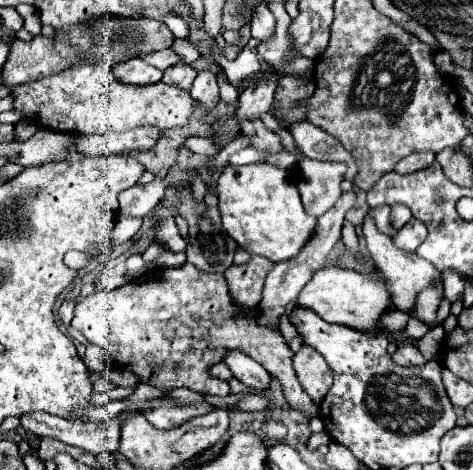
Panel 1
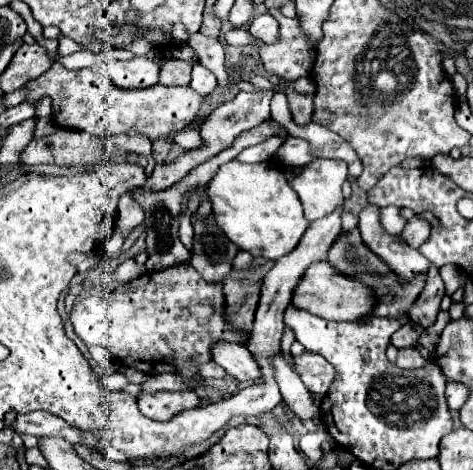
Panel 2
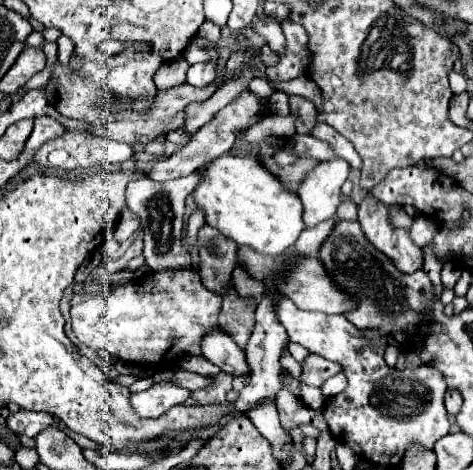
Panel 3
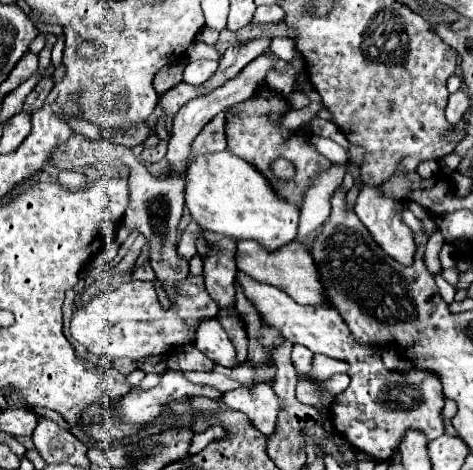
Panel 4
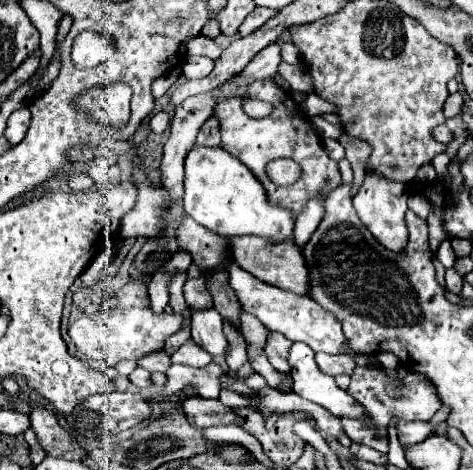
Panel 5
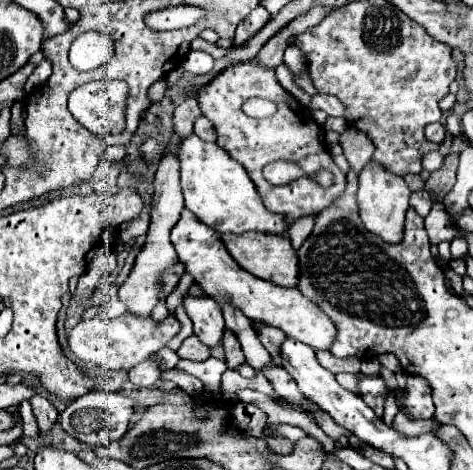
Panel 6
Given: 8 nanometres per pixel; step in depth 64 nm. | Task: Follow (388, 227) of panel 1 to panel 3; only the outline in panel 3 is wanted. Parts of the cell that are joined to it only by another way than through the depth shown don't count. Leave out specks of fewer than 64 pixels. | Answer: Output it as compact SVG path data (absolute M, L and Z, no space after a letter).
M390 206L390 224L400 226L400 228L408 228L412 224L412 218L404 212L404 208Z

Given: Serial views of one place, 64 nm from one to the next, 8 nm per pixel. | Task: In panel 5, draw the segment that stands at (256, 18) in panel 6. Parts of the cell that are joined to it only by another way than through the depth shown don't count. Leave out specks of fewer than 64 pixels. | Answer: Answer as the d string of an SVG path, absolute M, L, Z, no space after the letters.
M254 8L254 12L244 20L244 24L240 26L240 36L246 36L246 34L252 34L254 30L258 30L262 24L266 24L272 16L276 16L276 10L272 8Z

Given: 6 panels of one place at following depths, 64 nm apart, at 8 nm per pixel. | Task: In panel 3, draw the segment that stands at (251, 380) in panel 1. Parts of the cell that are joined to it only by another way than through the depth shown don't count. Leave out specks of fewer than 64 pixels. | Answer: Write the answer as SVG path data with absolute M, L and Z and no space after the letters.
M222 330L210 332L202 340L202 354L212 364L222 368L222 372L228 372L232 376L250 376L244 350L236 346L236 342Z

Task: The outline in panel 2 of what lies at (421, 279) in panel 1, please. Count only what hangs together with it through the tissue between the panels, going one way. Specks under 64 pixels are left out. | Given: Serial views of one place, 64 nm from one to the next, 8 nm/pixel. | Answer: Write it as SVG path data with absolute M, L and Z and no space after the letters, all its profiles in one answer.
M368 204L360 212L358 228L360 228L364 244L376 256L380 256L388 264L388 268L396 276L400 276L400 280L404 280L404 284L408 280L414 280L416 276L426 276L428 274L430 262L418 250L406 246L400 240L400 236L386 234L384 228L380 226L380 210L374 208L372 204Z

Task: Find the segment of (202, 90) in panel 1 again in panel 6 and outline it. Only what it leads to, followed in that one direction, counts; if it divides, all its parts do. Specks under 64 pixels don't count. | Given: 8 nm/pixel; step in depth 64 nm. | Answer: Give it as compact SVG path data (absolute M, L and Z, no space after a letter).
M190 50L190 52L186 54L184 64L182 64L182 68L184 68L188 74L192 74L192 76L208 74L208 72L212 70L212 66L214 66L214 58L212 58L210 54L206 54L206 52L194 52L194 50Z

